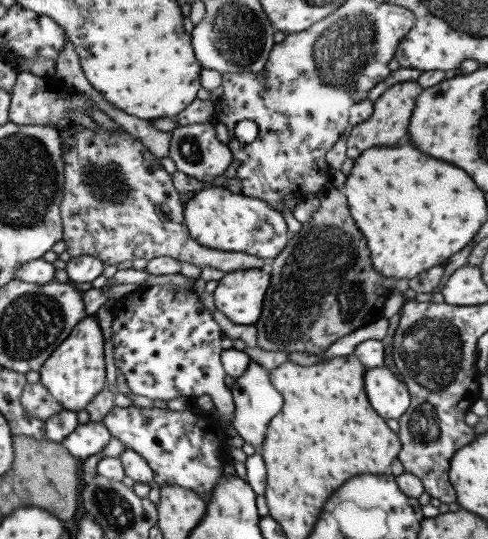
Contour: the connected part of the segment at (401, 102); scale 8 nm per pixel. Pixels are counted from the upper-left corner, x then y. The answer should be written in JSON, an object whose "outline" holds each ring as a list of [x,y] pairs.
{"outline":[[[416,80],[399,82],[391,85],[389,89],[383,91],[372,104],[372,114],[361,123],[354,125],[346,139],[346,157],[355,161],[358,155],[364,151],[375,147],[375,145],[385,145],[391,147],[399,143],[403,135],[407,135],[407,121],[415,105],[415,97],[421,93],[421,87]]]}

